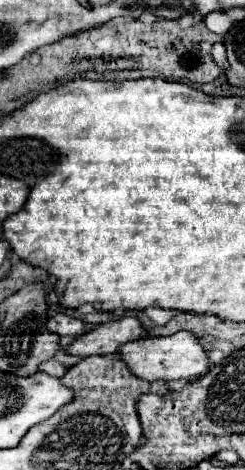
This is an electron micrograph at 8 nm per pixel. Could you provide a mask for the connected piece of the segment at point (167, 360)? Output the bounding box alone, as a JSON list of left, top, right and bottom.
[117,331,211,381]

